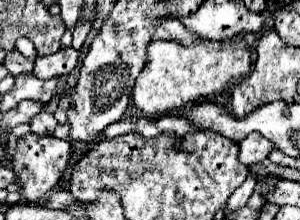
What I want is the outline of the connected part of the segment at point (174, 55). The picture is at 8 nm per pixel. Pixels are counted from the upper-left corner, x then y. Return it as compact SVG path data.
M240 36L222 42L198 38L192 46L184 46L176 40L152 40L148 44L148 62L132 90L134 104L144 116L154 118L168 110L184 110L204 98L214 98L230 80L234 82L248 76L252 64L250 56L250 48Z

